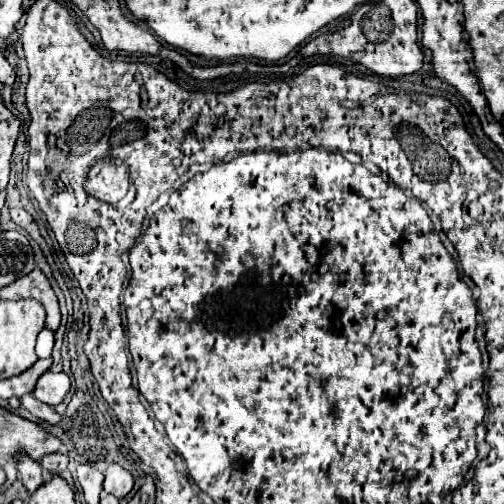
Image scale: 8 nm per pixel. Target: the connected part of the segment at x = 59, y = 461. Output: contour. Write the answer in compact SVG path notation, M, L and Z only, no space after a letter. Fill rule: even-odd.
M55 452L55 454L47 454L47 456L41 460L41 466L43 466L45 470L49 470L51 474L61 474L61 472L67 468L67 462L69 462L69 458L67 458L65 454Z

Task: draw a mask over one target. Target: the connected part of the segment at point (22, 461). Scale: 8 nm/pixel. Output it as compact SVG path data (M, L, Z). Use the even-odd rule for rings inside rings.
M25 454L17 456L17 470L19 470L19 480L23 482L23 486L29 492L35 492L43 484L41 466L39 466L39 462L31 460L29 456L25 456Z

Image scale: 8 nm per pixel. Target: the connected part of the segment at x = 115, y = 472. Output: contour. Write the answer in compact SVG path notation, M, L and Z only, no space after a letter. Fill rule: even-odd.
M109 464L107 472L105 472L103 490L105 490L105 494L113 494L121 500L133 490L133 476L119 464Z

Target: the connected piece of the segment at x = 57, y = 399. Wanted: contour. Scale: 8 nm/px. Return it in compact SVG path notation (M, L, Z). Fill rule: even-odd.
M47 370L39 378L39 382L37 382L35 390L33 390L33 396L37 400L41 400L43 404L57 406L57 404L63 402L63 398L65 398L67 392L69 392L69 376L63 374L63 372L55 374L55 372Z

